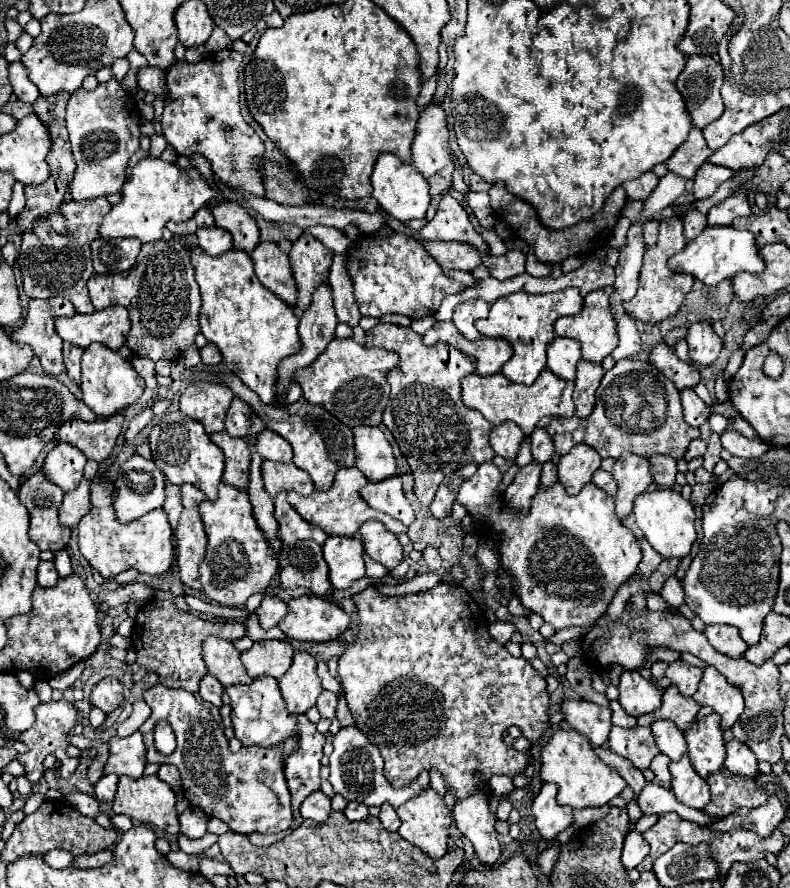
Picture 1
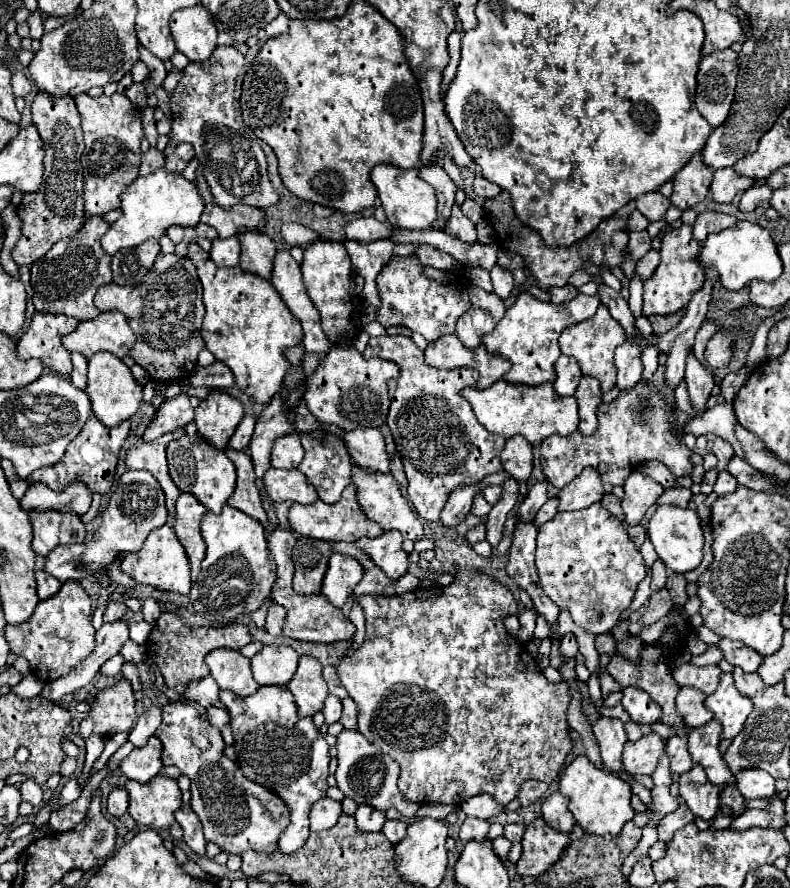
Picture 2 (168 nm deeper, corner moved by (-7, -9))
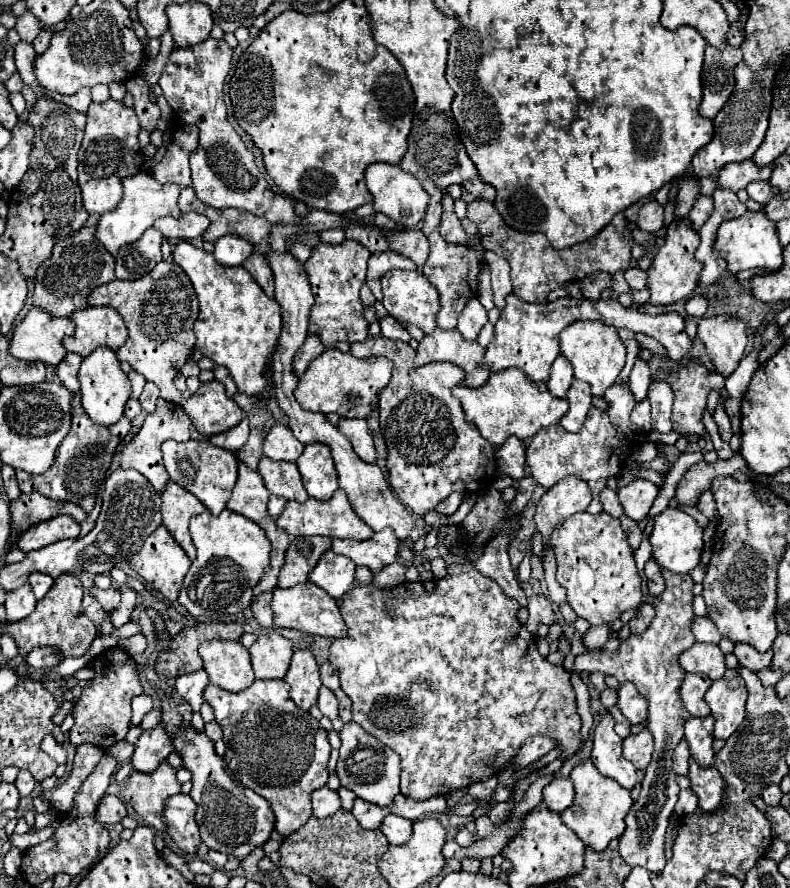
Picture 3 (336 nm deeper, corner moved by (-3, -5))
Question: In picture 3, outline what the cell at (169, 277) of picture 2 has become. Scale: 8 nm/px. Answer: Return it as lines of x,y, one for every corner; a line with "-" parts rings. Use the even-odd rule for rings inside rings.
159,261
151,273
135,281
111,281
91,291
89,305
107,305
119,311
129,329
125,345
117,351
121,361
127,361
147,381
153,381
161,389
165,401
181,403
181,393
175,389
173,379
187,363
195,349
193,323
199,313
199,301
193,283
185,271
175,263

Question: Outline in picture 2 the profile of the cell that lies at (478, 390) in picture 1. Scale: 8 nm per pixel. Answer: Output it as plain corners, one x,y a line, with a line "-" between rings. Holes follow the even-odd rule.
497,381
489,389
465,387
461,391
469,405
473,407
477,419
485,429
493,435
501,435
505,439
513,435
523,435
529,443
539,443
549,435
571,435
577,431
577,401
575,397
559,397
551,383
543,383
537,387
513,385
507,381

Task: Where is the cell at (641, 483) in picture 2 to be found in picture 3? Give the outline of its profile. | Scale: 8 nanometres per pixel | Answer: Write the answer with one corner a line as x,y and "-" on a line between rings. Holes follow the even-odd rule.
635,479
625,487
617,489
619,501
625,509
625,515
633,521
641,521
649,515
649,509
659,493
659,487
647,479

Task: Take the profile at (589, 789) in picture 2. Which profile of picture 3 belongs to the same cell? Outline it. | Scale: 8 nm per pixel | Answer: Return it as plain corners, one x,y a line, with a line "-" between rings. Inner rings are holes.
587,759
581,761
573,767
569,779
575,785
575,801
571,807
567,807
561,813
563,823
573,829
577,833
577,837
585,843
591,845
593,849
605,849
609,845
611,839
621,837
621,833
625,831
625,815
629,813
633,799
629,795
629,791
625,791
615,779
607,779
603,775
597,773
595,765

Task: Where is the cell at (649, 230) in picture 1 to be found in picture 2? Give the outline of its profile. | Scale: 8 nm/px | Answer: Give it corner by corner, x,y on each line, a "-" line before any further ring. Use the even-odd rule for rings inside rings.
651,249
639,263
637,263
637,277
641,279
641,281
647,281
653,273
655,273
655,269
657,269
657,265
659,265
659,251
655,251
655,249

